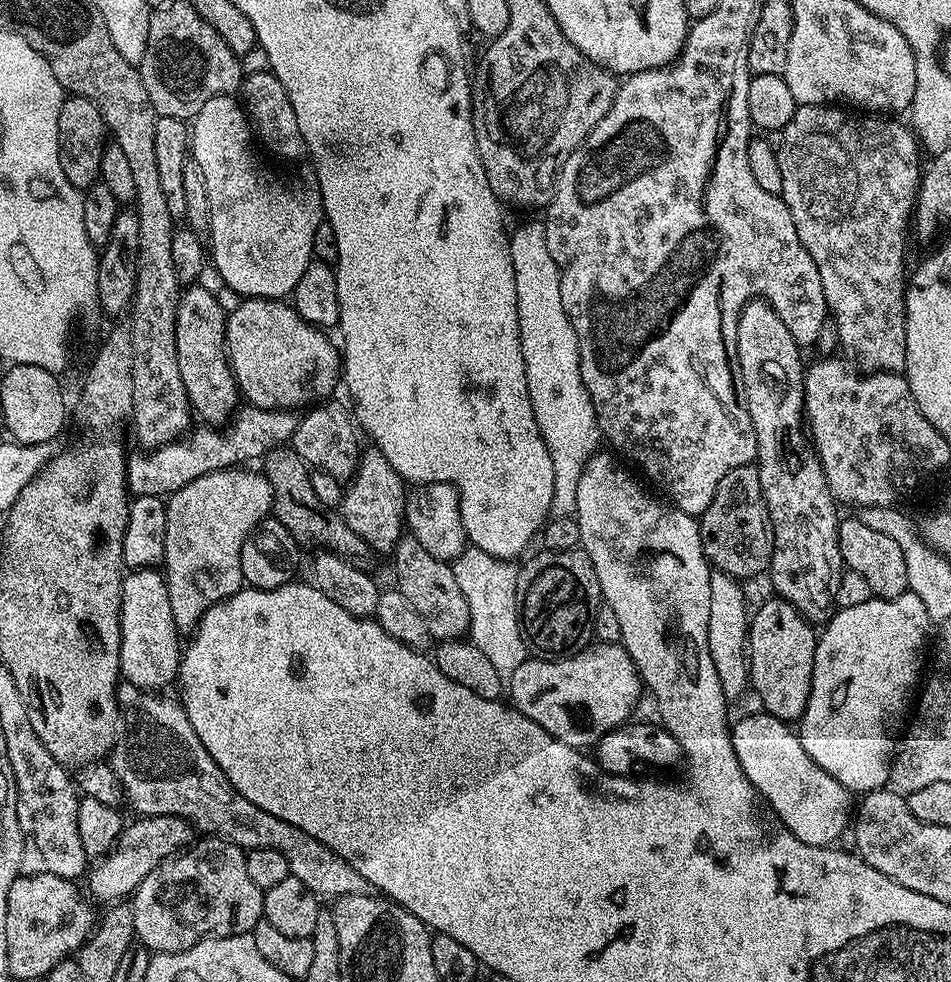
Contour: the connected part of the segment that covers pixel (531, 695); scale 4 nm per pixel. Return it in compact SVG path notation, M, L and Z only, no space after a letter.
M592 642L572 656L525 658L506 680L513 708L530 718L530 722L538 722L558 742L581 750L591 749L601 736L633 719L640 688L640 674L621 643Z

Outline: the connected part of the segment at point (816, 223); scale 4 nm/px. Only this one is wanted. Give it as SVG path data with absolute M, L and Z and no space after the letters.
M802 104L797 107L794 118L782 130L778 140L776 157L778 170L782 170L782 198L794 218L794 226L798 230L798 238L802 246L814 258L814 266L818 266L818 278L822 278L822 290L826 294L826 302L831 323L836 323L836 336L840 344L849 352L847 355L861 369L878 372L900 372L906 362L906 272L904 276L904 243L910 240L910 221L914 216L916 196L920 187L922 162L920 164L921 145L915 132L907 123L899 124L896 118L881 118L876 114L853 114L840 106L825 106L823 104Z

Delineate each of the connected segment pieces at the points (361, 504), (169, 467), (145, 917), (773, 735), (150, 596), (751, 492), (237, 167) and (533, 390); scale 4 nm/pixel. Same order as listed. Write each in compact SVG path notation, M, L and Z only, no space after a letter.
M375 450L365 451L360 457L360 464L356 467L356 475L347 481L344 489L342 515L346 526L354 530L362 538L366 538L373 552L391 553L401 536L405 535L404 501L406 499L406 484L400 475L382 458L382 454Z
M251 406L241 407L227 421L223 430L216 426L196 426L191 429L187 438L163 444L160 448L140 450L137 456L129 455L128 491L133 497L167 498L173 492L182 490L182 486L194 482L194 478L221 472L223 468L247 465L247 460L263 461L268 453L291 441L299 421L300 416L287 408L262 410Z
M208 834L200 839L197 839L191 846L185 848L183 852L173 856L171 860L164 860L154 870L150 870L150 874L146 874L146 878L142 878L142 882L136 887L135 892L130 897L132 930L135 939L153 954L157 952L181 952L182 950L190 950L190 946L217 936L246 936L254 930L254 926L258 921L264 919L265 889L254 886L254 881L250 879L250 874L246 871L245 849L239 848L237 844L231 844L228 840L222 839L221 836Z
M767 714L759 715L744 716L730 728L734 750L746 778L750 778L756 791L794 838L815 848L835 845L844 827L845 832L849 827L854 812L853 797L806 754L799 735L793 729L791 732L785 721Z
M138 568L129 571L122 582L120 607L120 674L127 683L146 692L159 693L168 683L177 679L182 655L181 629L176 627L170 610L170 590L163 571L156 568Z
M755 463L730 470L730 474L718 482L718 490L714 490L714 498L710 498L710 506L706 506L698 523L704 557L715 571L745 582L771 569L772 523Z
M235 95L215 96L198 110L190 124L190 156L202 166L202 178L206 178L206 198L210 198L210 230L207 239L210 241L210 264L216 267L218 275L224 279L224 284L232 292L237 292L237 297L251 298L253 300L279 300L291 297L292 292L298 286L298 278L308 269L308 265L313 263L314 257L312 247L314 246L314 230L325 223L324 203L320 197L319 188L308 184L291 184L288 180L283 180L280 176L267 176L262 169L256 168L256 156L252 153L254 145L254 133L248 123L247 115L244 111L243 103Z
M543 223L524 224L509 235L510 262L514 266L514 286L518 306L518 326L522 342L522 358L526 366L526 386L534 406L538 430L550 450L554 462L554 498L551 515L572 516L578 498L578 478L591 456L602 444L596 425L594 406L580 373L580 343L570 318L562 306L560 268L550 258Z

